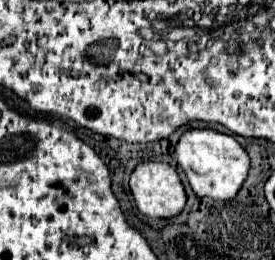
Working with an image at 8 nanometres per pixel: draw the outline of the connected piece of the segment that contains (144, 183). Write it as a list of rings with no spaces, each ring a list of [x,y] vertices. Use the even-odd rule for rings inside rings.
[[[141,162],[129,178],[137,208],[149,218],[173,218],[185,206],[185,190],[177,170],[167,162]]]

